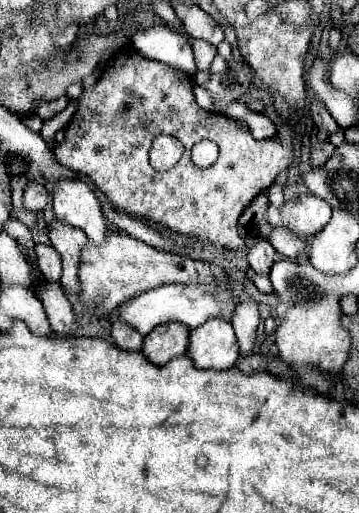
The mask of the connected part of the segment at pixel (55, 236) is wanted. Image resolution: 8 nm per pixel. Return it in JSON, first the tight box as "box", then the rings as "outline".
{"box":[48,222,88,302],"outline":[[[52,222],[48,228],[48,238],[52,246],[60,252],[62,256],[62,278],[60,284],[64,286],[70,302],[80,302],[80,282],[78,282],[78,260],[80,260],[80,250],[82,246],[88,244],[88,238],[84,230],[78,230],[74,226],[62,224],[62,222]]]}

